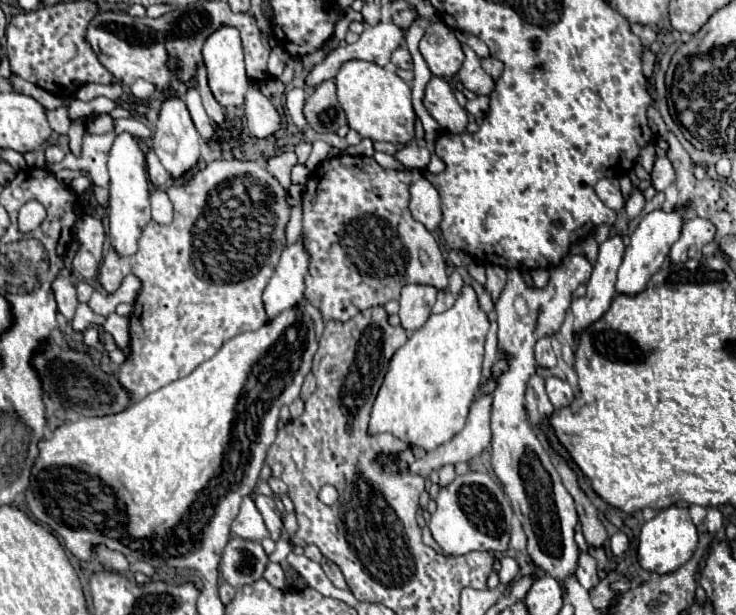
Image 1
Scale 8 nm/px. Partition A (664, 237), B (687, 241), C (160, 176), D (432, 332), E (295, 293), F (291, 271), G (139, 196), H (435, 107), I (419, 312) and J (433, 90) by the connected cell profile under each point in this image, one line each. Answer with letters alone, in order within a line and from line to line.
A
B
C
D
E F
G
H J
I

